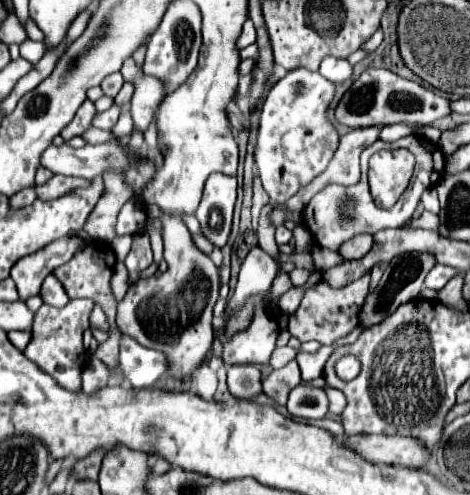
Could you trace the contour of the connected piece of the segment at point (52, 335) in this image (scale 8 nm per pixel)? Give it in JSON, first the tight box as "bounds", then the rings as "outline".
{"bounds":[24,299,94,391],"outline":[[[74,299],[70,301],[66,307],[58,309],[58,307],[50,307],[50,305],[42,305],[36,315],[34,315],[34,323],[32,323],[32,341],[28,343],[28,347],[24,349],[24,355],[34,361],[42,371],[46,371],[50,377],[56,379],[56,383],[68,391],[80,391],[80,373],[84,371],[84,365],[88,363],[88,351],[84,349],[82,343],[82,333],[90,327],[88,317],[92,311],[94,303],[88,299]]]}

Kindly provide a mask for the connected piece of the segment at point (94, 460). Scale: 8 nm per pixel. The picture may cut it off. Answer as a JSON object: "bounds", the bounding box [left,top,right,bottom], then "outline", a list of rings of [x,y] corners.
{"bounds":[74,453,104,479],"outline":[[[92,453],[92,457],[84,457],[74,465],[76,479],[98,479],[98,471],[102,465],[104,453]]]}

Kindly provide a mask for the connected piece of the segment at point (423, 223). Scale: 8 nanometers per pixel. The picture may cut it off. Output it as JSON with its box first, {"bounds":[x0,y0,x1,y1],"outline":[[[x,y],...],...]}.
{"bounds":[408,211,440,229],"outline":[[[424,211],[420,217],[408,221],[408,225],[416,225],[416,229],[438,229],[440,221],[438,221],[438,215],[434,215],[430,211]]]}

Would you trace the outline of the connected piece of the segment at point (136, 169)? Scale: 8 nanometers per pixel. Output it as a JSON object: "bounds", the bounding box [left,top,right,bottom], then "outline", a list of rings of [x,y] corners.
{"bounds":[42,139,156,197],"outline":[[[110,139],[106,143],[100,143],[100,145],[84,145],[82,149],[74,149],[74,147],[68,147],[68,145],[62,145],[62,147],[52,145],[44,151],[42,165],[46,169],[50,169],[52,173],[84,177],[88,181],[92,181],[92,177],[102,175],[104,171],[122,171],[126,175],[126,185],[134,191],[134,197],[140,197],[140,193],[144,191],[144,185],[148,181],[152,181],[152,177],[156,173],[156,165],[150,157],[134,153],[128,145],[122,145],[120,139]]]}

